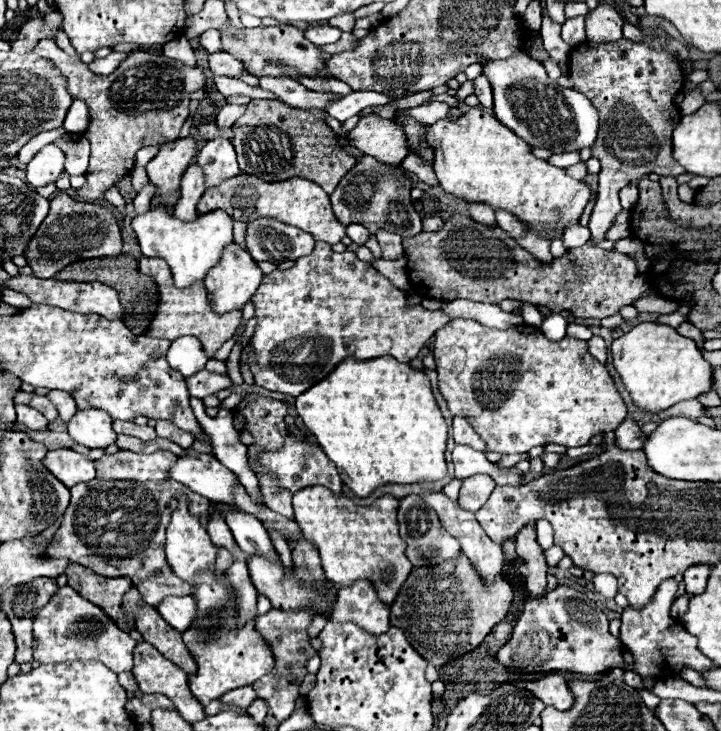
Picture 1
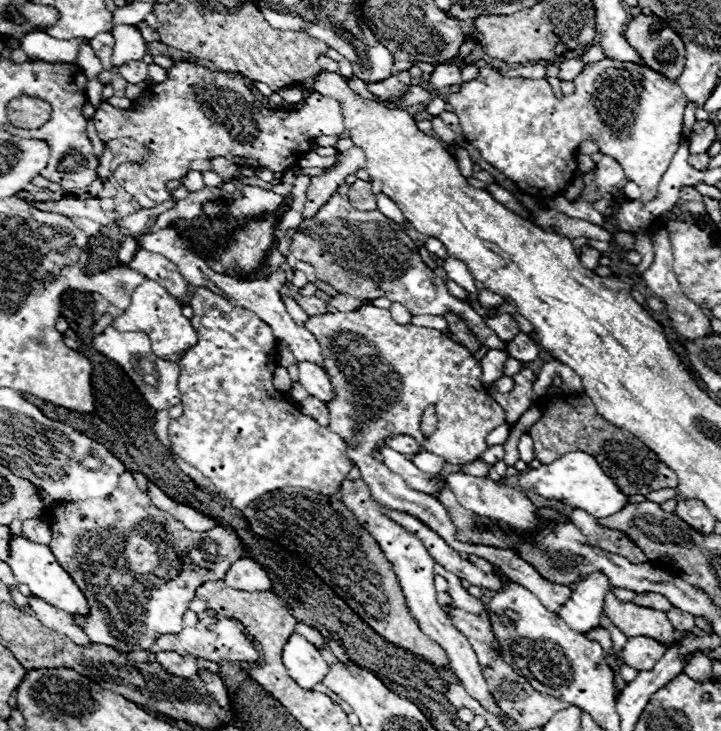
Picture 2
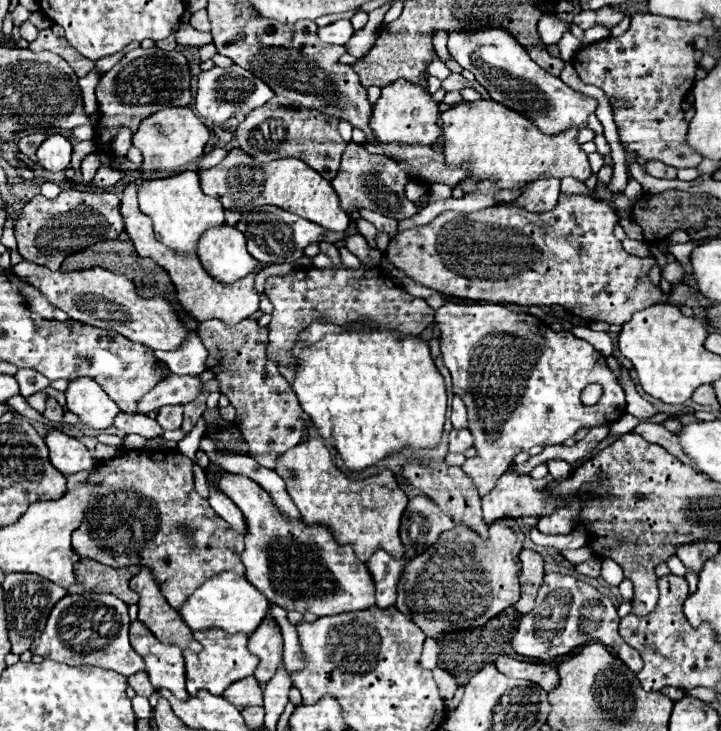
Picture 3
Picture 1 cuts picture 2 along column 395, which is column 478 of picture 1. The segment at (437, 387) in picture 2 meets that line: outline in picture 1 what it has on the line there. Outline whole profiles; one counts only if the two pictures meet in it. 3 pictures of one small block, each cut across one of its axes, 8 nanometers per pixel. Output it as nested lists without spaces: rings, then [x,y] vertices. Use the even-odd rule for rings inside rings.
[[[454,318],[446,328],[434,334],[434,358],[438,388],[452,416],[464,416],[470,422],[486,442],[486,452],[518,454],[544,444],[562,444],[566,448],[584,446],[592,436],[616,430],[628,412],[608,370],[588,352],[586,340],[564,336],[552,342],[538,328],[528,324],[496,330],[476,320]],[[470,476],[464,480],[460,488],[458,504],[462,508],[468,508],[470,512],[476,512],[490,498],[490,492],[494,490],[494,486],[496,484],[490,476]]]

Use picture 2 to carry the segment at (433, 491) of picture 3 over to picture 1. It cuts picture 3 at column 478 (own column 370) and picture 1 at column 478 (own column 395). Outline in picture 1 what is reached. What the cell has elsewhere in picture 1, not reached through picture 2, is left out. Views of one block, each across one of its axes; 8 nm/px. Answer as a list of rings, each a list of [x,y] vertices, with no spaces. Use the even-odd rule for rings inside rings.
[[[422,490],[420,496],[426,500],[426,504],[430,504],[430,508],[436,510],[436,514],[438,514],[440,522],[444,524],[444,528],[446,528],[452,536],[458,538],[458,542],[460,542],[460,546],[462,546],[462,552],[470,558],[470,562],[474,564],[474,568],[478,570],[478,574],[480,574],[482,578],[486,578],[486,580],[494,578],[494,576],[502,570],[502,566],[504,566],[504,554],[502,554],[502,548],[500,548],[498,544],[494,544],[494,542],[482,532],[482,526],[480,526],[478,520],[474,518],[474,512],[468,512],[468,510],[460,508],[460,504],[454,502],[454,500],[450,500],[442,490],[438,490],[438,492]]]

